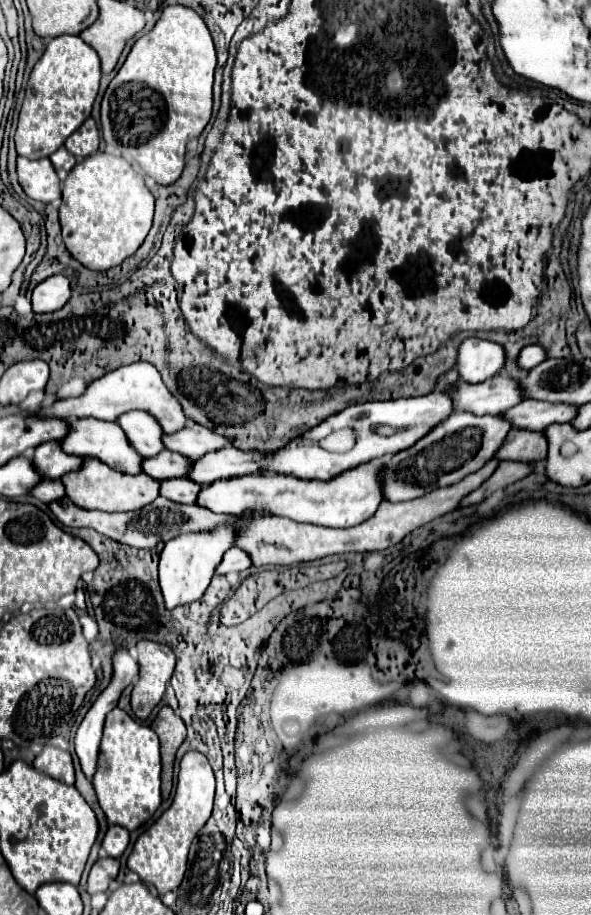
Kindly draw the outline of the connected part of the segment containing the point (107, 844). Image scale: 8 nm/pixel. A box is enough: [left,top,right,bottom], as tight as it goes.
[103,825,129,859]

